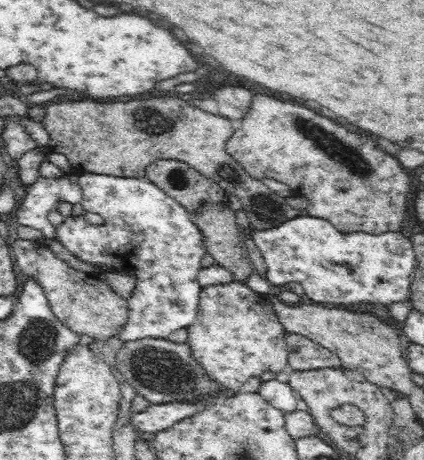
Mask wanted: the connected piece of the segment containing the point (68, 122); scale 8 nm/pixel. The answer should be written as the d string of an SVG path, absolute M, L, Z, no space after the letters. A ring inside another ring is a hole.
M149 98L149 100L119 100L119 104L103 104L103 100L55 100L54 104L49 104L48 102L44 105L46 112L43 112L42 124L44 128L48 131L50 136L49 142L47 144L46 150L48 153L58 152L59 154L64 154L71 165L75 168L84 168L85 173L96 173L109 176L119 176L119 177L143 177L145 176L145 168L149 166L155 160L178 160L179 162L184 162L189 166L193 167L195 170L199 171L208 177L209 180L216 182L219 186L223 187L225 191L229 194L237 195L245 207L244 211L249 216L250 221L254 229L269 229L269 228L279 228L284 221L291 220L292 217L299 216L299 211L288 206L286 198L278 196L277 193L263 184L261 180L255 180L251 178L242 167L227 151L226 142L230 139L234 132L233 121L224 118L219 115L214 115L212 113L207 114L207 112L201 112L199 108L193 108L193 106L183 106L181 104L183 100L179 98ZM111 116L127 116L127 120L143 120L143 128L127 128L127 124L123 124L123 128L119 128L119 124L111 124Z

